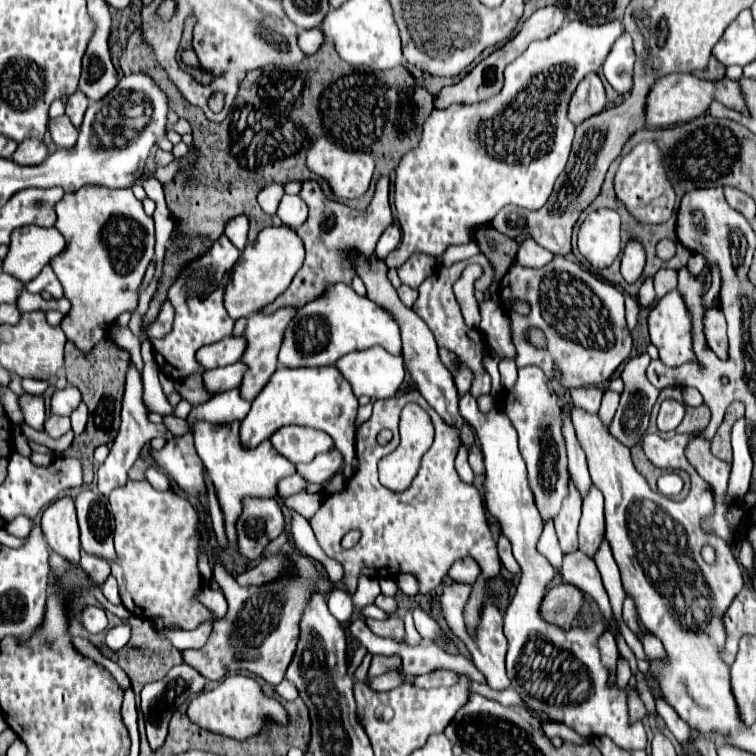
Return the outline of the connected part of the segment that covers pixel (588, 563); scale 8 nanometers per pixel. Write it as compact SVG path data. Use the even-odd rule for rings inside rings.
M581 550L571 552L571 554L565 554L565 556L563 556L563 566L559 568L559 574L563 576L563 580L565 580L567 584L573 584L573 586L577 586L579 590L587 592L589 596L593 596L595 602L599 604L599 608L603 610L607 622L609 622L609 624L613 622L609 598L607 598L607 592L605 592L605 588L603 588L599 570L597 570L595 562L593 562L587 554L583 554Z

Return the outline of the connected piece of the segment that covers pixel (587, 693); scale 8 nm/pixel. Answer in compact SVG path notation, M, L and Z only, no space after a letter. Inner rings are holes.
M465 394L459 400L459 411L461 416L477 430L481 450L485 456L485 510L501 524L503 534L509 538L513 546L513 556L521 566L521 582L517 586L517 592L511 600L511 604L505 610L503 616L503 632L509 642L507 650L507 674L511 680L511 686L517 690L517 694L535 710L547 712L551 718L565 722L569 728L573 728L577 734L587 736L587 734L603 734L609 736L619 748L623 750L635 750L635 748L645 748L647 746L647 732L641 722L629 724L629 710L627 710L627 690L619 690L617 686L607 686L607 672L601 664L599 650L597 650L597 638L605 632L603 624L593 624L589 628L571 628L569 632L561 630L559 626L545 624L543 618L539 616L539 604L545 596L545 584L553 580L555 568L547 562L545 556L537 552L537 540L543 532L543 522L539 516L539 510L535 506L533 494L527 484L527 470L525 462L519 454L517 448L517 434L511 422L507 420L505 414L499 410L491 410L489 414L481 414L477 408L477 400L471 394Z

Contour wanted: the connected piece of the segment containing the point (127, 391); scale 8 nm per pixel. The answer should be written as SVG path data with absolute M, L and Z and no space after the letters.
M131 364L129 366L129 372L127 372L127 384L124 386L124 394L122 399L121 408L121 426L119 426L119 434L115 438L115 444L107 456L107 460L99 466L97 470L97 476L99 476L99 482L97 482L97 488L101 494L109 494L111 490L119 488L119 486L125 486L127 482L127 472L129 468L135 464L135 460L139 458L139 452L145 444L149 444L151 438L155 436L161 436L161 438L171 438L171 434L165 430L165 426L161 424L151 424L147 420L147 410L145 410L145 404L143 404L143 382L141 382L141 376L137 372L137 368Z

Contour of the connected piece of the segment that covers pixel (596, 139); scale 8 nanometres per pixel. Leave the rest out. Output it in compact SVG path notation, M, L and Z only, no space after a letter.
M625 102L613 108L606 108L600 114L587 119L587 128L584 128L584 121L581 122L575 128L571 158L563 174L557 178L553 194L549 196L545 206L537 212L525 212L517 206L505 206L493 218L493 228L511 238L529 234L537 244L541 244L549 252L567 256L571 252L571 230L579 214L597 198L609 164L621 154L621 148L629 140L629 136L641 128L645 128L645 114L637 112L637 108L625 108Z

